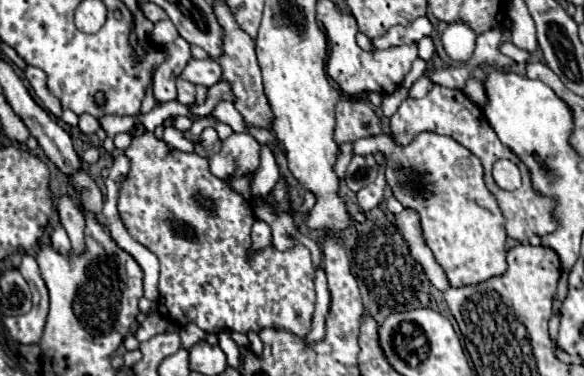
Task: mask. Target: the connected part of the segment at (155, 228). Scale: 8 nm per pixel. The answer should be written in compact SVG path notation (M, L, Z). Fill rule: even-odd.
M151 131L131 137L131 145L125 149L125 157L131 161L131 169L121 183L119 193L119 217L129 235L157 255L161 263L159 275L159 311L165 319L183 327L197 323L207 333L221 329L247 333L249 329L259 333L263 327L287 329L299 337L305 337L311 329L311 315L315 307L313 287L313 263L305 245L295 245L289 251L277 251L267 247L251 251L251 225L255 221L251 203L239 195L231 185L209 171L207 159L197 153L183 153L157 139ZM201 201L211 201L203 205Z

